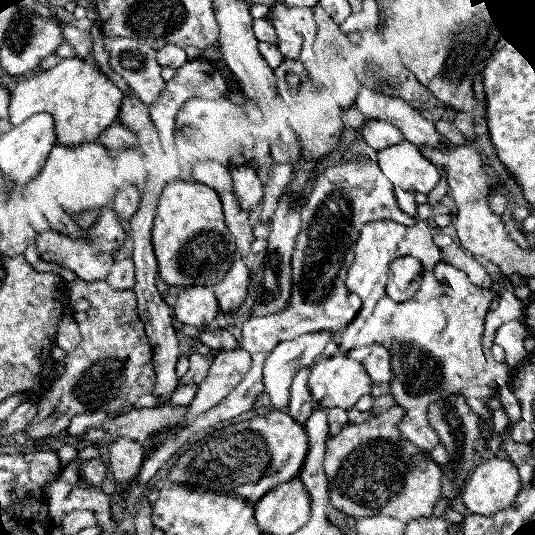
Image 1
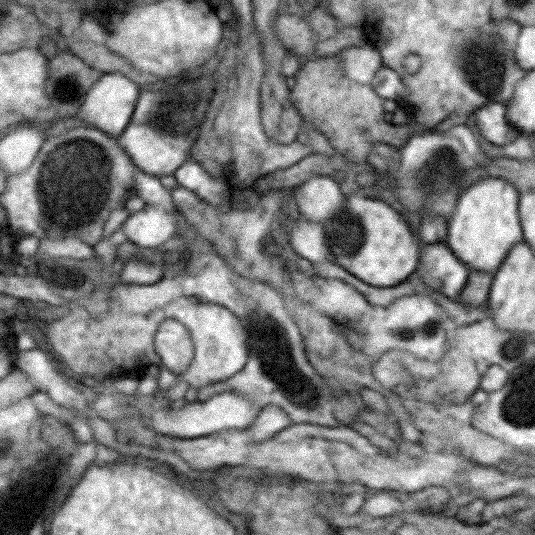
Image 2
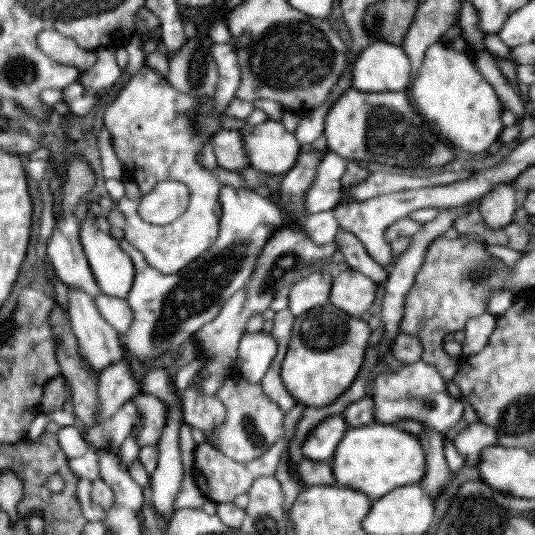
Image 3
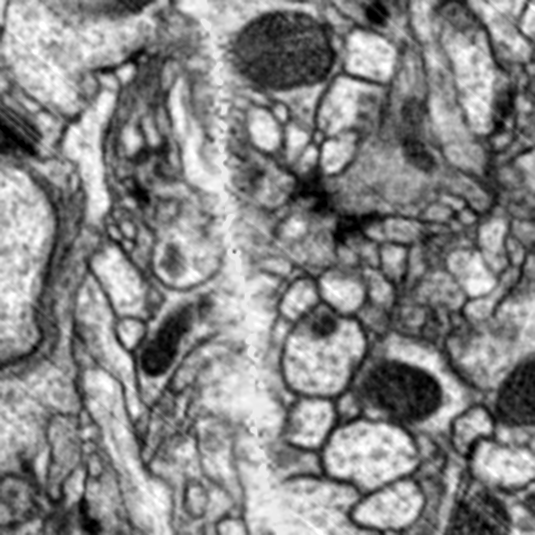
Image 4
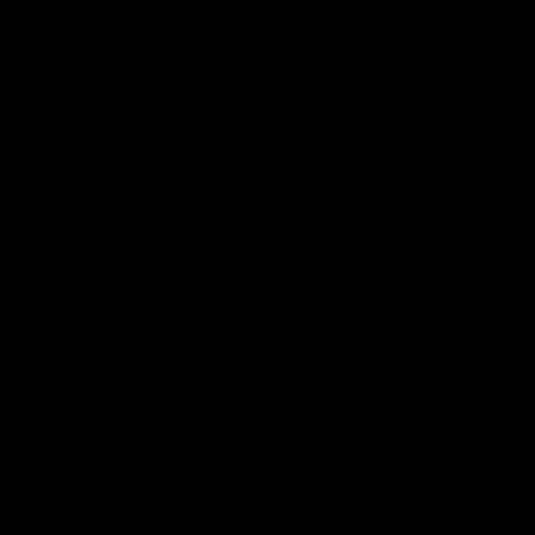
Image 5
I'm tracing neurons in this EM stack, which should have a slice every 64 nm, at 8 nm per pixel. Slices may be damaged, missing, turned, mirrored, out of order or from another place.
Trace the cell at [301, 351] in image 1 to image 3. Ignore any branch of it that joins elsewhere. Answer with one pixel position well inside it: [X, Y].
[324, 195]

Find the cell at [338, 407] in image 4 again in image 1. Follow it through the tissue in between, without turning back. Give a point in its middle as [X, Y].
[125, 204]

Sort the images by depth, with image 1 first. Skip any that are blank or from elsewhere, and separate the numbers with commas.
1, 3, 2, 4

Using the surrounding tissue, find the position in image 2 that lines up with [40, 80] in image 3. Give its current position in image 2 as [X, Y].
[20, 427]

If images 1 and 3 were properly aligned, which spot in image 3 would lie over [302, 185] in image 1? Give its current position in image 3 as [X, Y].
[203, 337]

